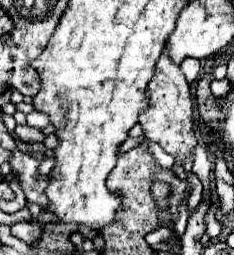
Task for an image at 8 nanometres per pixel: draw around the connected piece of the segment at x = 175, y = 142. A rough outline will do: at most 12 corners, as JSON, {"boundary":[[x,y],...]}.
{"boundary":[[166,50],[140,114],[144,136],[178,160],[196,140],[190,86]]}

